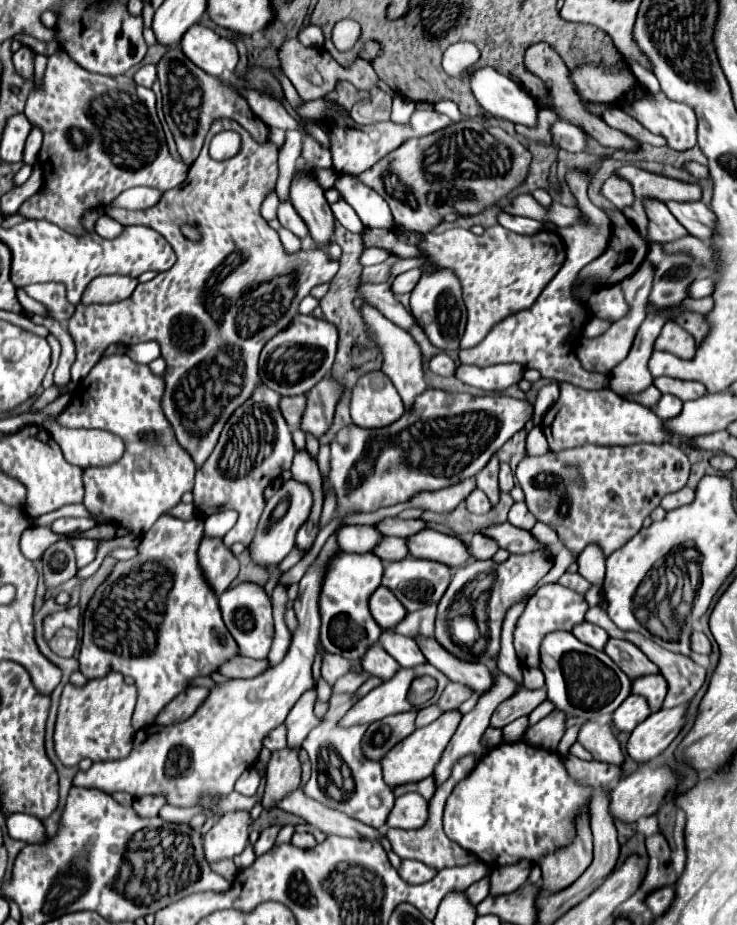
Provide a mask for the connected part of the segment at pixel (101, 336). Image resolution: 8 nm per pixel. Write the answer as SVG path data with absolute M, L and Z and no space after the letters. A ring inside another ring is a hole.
M215 120L205 138L205 146L199 158L189 168L189 178L185 180L185 184L167 190L161 200L147 210L131 212L123 208L113 208L107 212L123 226L141 224L157 230L175 250L175 266L157 274L151 282L137 284L135 292L127 300L121 300L117 304L79 304L69 320L69 332L77 346L77 360L71 368L71 378L75 382L87 376L87 372L99 362L103 350L109 344L130 346L147 340L155 340L161 344L161 356L167 362L163 412L175 428L179 444L187 448L197 468L211 454L211 448L215 446L219 432L227 422L227 416L231 416L231 410L243 404L247 396L251 396L251 392L255 390L255 384L259 384L259 354L263 346L279 330L287 328L287 324L299 310L299 302L311 292L311 288L329 282L339 270L339 262L331 260L323 248L299 250L295 254L285 252L279 234L267 224L267 220L259 212L263 198L269 190L275 188L275 182L277 146L271 140L263 144L255 142L251 134L235 120ZM223 130L233 130L241 136L241 150L233 158L219 162L209 156L209 142L213 134ZM185 224L195 224L201 234L201 240L185 238L181 232L181 226Z

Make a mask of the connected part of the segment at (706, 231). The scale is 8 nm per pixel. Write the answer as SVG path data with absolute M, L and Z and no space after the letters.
M667 202L669 212L699 240L711 238L715 230L715 214L703 202Z

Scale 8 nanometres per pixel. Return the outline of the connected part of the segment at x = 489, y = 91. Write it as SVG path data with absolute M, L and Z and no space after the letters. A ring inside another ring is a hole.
M479 68L471 74L471 90L479 104L495 118L511 120L513 124L525 124L529 128L537 126L537 104L533 98L493 68Z

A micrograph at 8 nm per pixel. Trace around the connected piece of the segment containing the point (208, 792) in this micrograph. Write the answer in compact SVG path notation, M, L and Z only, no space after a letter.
M339 528L327 538L323 550L299 582L299 596L293 606L299 628L293 632L293 642L283 662L251 680L221 682L219 688L211 690L207 704L203 704L189 720L171 726L151 724L139 730L127 760L97 762L87 772L77 772L73 784L99 788L103 792L121 790L133 798L161 794L169 806L189 808L201 806L203 796L227 796L233 792L235 780L259 758L267 734L283 724L297 698L305 690L313 688L311 666L317 654L315 644L321 630L319 596L327 568L341 550L335 538L337 532Z

